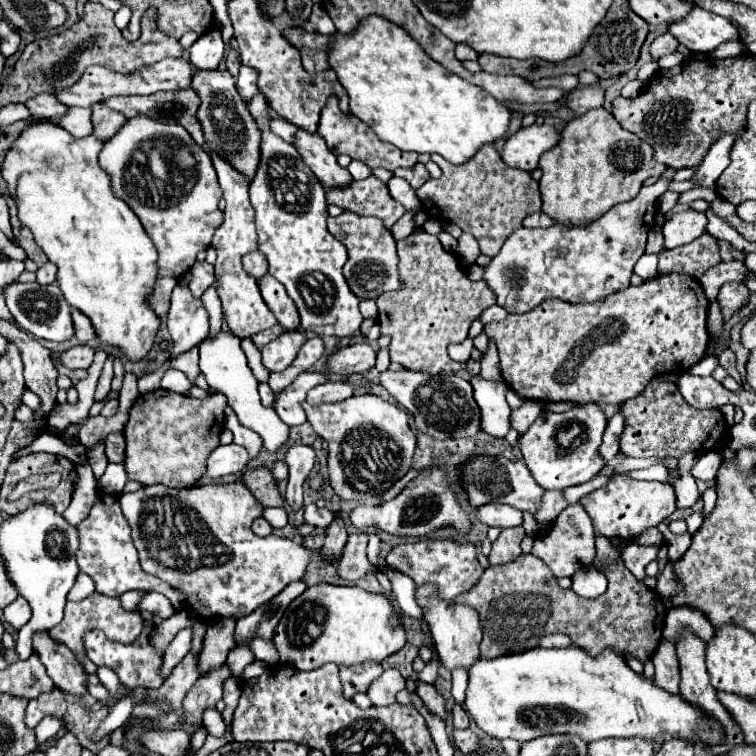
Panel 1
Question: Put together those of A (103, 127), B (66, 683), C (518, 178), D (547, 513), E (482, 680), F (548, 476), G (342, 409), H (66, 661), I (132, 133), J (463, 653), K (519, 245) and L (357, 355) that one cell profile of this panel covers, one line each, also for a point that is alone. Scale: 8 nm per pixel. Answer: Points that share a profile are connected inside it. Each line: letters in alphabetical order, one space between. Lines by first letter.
A
B H
C
D
E
F
G
I
J
K
L

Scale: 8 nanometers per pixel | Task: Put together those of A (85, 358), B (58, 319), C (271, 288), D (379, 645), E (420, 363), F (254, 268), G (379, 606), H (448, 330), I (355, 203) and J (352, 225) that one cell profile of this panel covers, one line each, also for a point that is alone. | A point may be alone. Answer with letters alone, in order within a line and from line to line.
A
B
C
D G
E H
F
I
J

